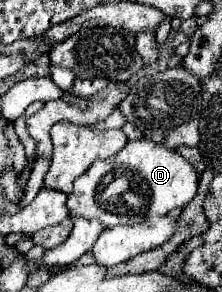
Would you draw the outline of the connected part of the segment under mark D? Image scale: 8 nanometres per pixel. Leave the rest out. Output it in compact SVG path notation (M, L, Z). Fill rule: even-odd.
M138 139L128 141L128 145L118 155L94 161L90 169L76 179L72 193L68 193L66 207L70 215L98 219L104 227L132 225L146 221L152 215L166 215L176 207L186 207L194 199L196 189L198 173L182 155L148 139ZM110 171L114 175L114 181L102 189L100 185L104 181L104 175Z

